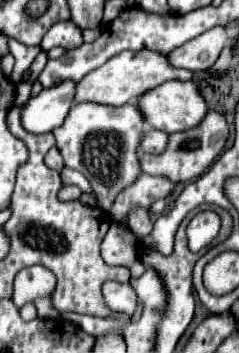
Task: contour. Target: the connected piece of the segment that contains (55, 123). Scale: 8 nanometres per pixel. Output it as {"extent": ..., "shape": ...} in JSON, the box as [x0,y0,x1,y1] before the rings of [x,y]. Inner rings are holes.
{"extent":[21,81,75,133],"shape":[[[65,81],[51,89],[43,89],[37,97],[31,97],[21,109],[21,125],[29,133],[51,133],[61,127],[65,115],[73,105],[75,83]]]}

